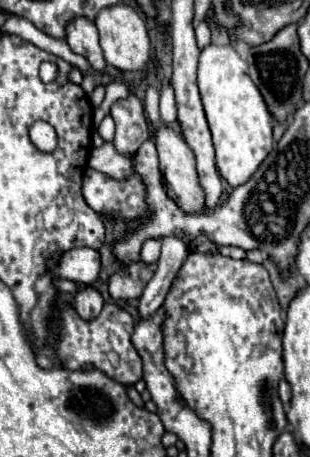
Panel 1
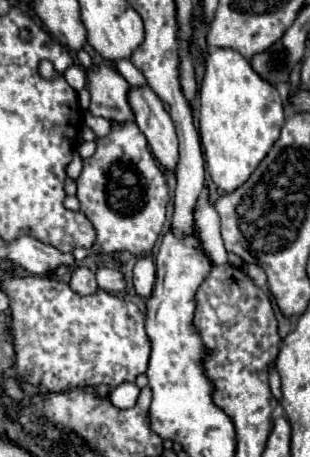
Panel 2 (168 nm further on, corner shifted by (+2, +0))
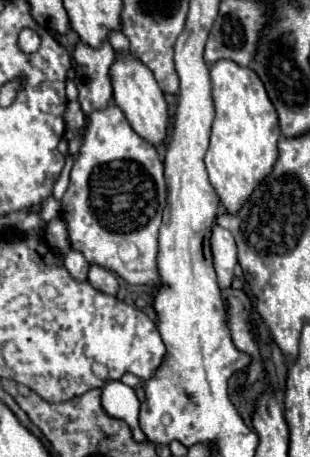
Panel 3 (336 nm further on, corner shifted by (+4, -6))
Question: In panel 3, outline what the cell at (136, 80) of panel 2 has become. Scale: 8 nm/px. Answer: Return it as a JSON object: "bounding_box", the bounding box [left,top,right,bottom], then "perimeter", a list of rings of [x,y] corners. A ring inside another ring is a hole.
{"bounding_box":[108,30,128,52],"perimeter":[[[112,30],[112,32],[108,34],[108,42],[112,44],[112,48],[114,48],[116,52],[122,52],[122,50],[128,48],[128,38],[126,38],[120,30]]]}

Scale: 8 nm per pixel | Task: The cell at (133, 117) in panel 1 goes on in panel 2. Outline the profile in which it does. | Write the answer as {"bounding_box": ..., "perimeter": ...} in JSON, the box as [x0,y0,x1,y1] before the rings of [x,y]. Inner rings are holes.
{"bounding_box":[86,64,134,124],"perimeter":[[[102,64],[98,70],[88,72],[86,86],[92,94],[88,108],[92,116],[102,116],[114,124],[134,122],[134,112],[128,104],[130,84],[108,64]]]}

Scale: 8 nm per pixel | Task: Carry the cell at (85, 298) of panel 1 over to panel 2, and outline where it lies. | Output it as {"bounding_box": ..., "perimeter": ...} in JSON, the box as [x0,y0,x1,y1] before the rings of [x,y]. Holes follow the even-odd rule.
{"bounding_box":[70,266,98,296],"perimeter":[[[76,266],[76,268],[72,270],[70,288],[74,288],[74,292],[78,292],[80,296],[88,296],[88,294],[94,294],[94,292],[98,290],[98,284],[96,284],[94,274],[92,274],[88,268]]]}

